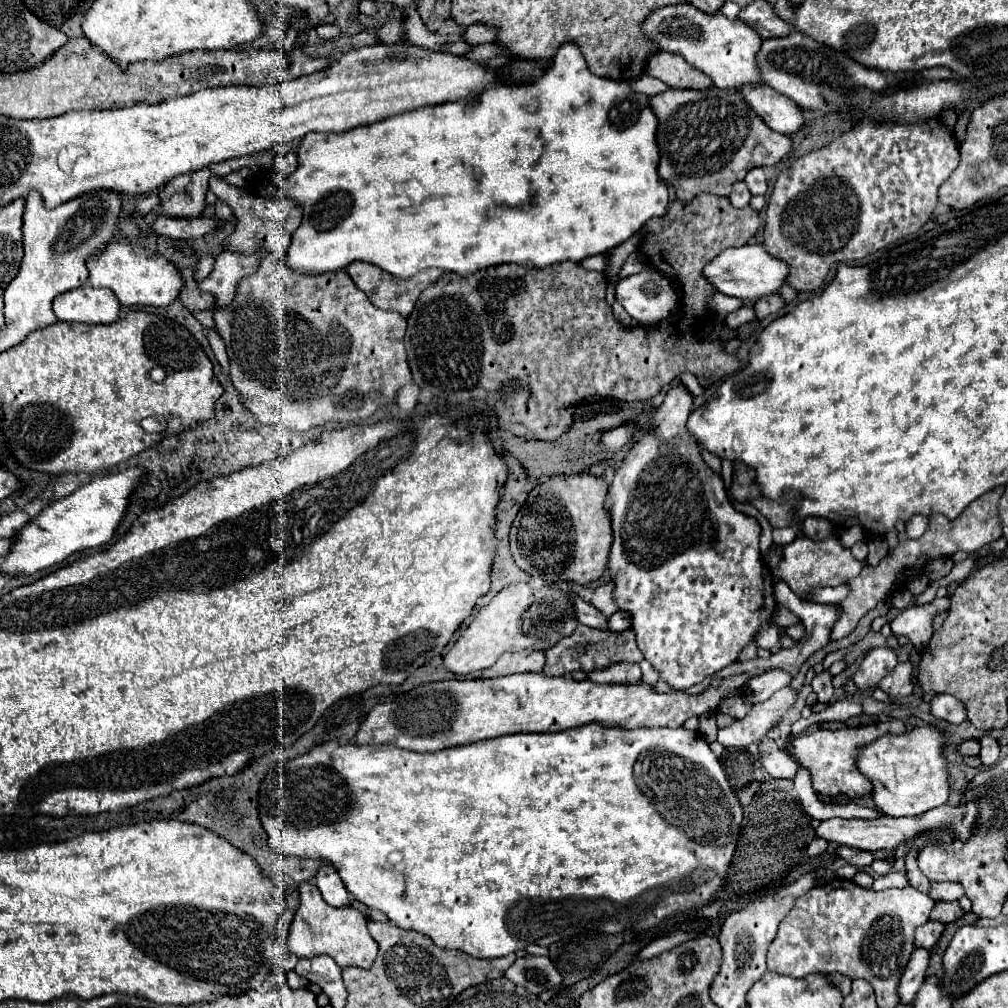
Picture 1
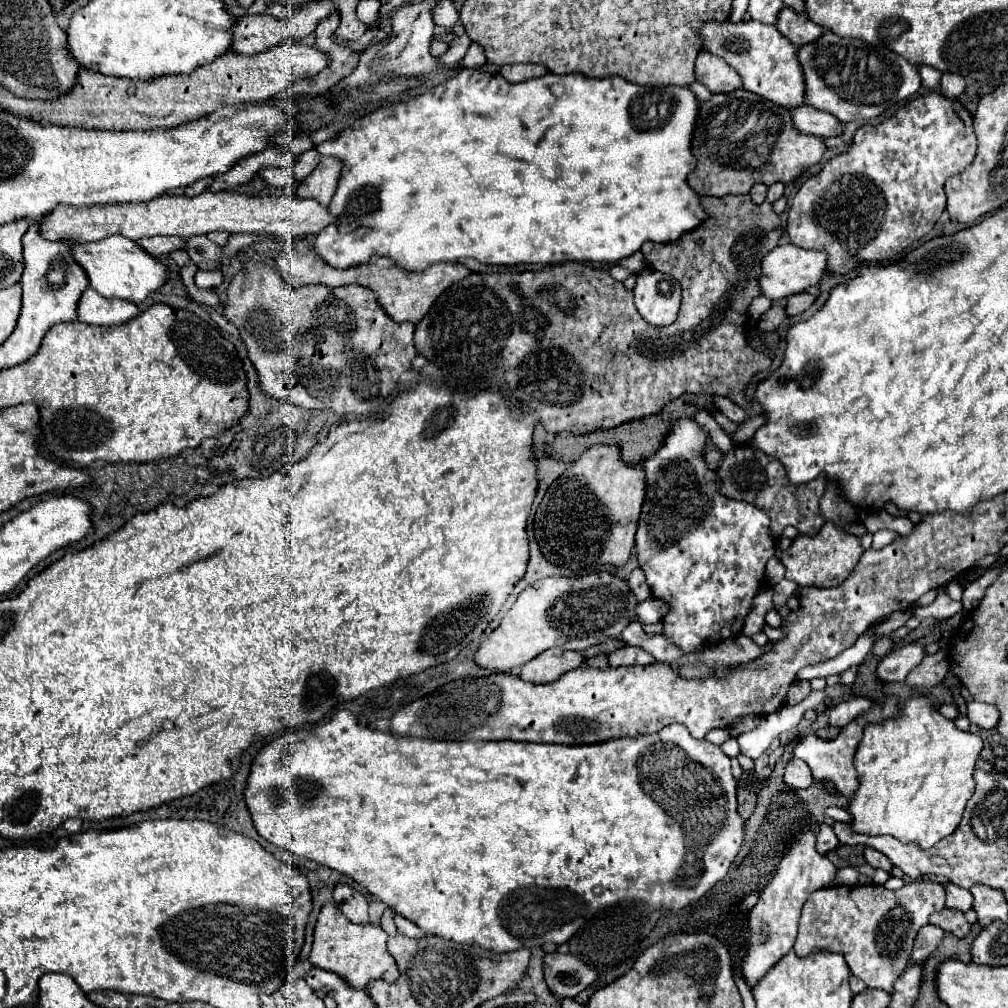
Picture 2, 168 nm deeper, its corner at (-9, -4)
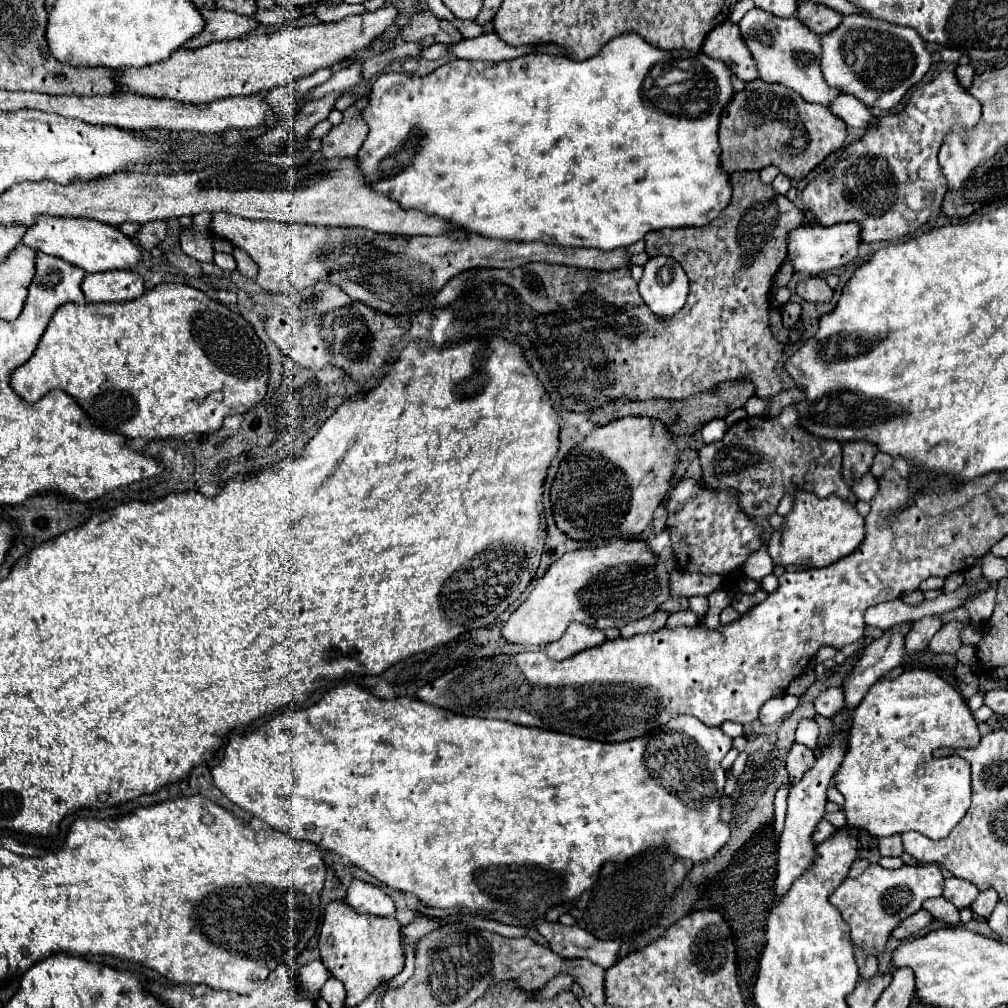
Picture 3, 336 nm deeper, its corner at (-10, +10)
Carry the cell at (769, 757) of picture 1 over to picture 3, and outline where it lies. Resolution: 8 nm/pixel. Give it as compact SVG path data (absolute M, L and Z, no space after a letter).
M795 743L787 757L787 771L789 771L791 781L799 781L811 769L813 763L815 763L815 753L807 749L805 745Z

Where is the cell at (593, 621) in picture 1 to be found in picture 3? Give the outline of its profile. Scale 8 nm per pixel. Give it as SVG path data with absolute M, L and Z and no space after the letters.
M685 609L685 611L677 611L673 613L669 619L667 619L667 627L679 627L679 625L685 625L685 627L693 627L699 623L699 617L691 611L691 609Z

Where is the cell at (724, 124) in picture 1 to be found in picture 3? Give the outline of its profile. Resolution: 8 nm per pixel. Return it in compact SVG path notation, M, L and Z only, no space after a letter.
M761 79L747 83L745 91L735 93L731 105L723 111L719 143L723 149L721 163L729 173L775 165L789 179L805 179L825 157L845 145L847 125L827 105L807 103L799 93L771 85Z

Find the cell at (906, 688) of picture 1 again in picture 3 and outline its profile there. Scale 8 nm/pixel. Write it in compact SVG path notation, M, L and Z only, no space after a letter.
M951 621L947 623L929 643L929 649L933 653L957 653L957 649L963 645L961 643L961 631L963 631L965 623L961 621Z

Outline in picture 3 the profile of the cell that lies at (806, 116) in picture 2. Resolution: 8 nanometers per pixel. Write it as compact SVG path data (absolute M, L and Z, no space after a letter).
M841 95L835 99L835 103L829 105L833 109L833 113L837 113L839 117L843 117L843 121L849 127L859 127L859 129L869 129L877 123L877 115L857 97L853 95Z

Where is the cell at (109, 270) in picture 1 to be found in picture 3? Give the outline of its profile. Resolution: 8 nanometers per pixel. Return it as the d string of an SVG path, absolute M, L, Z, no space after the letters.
M41 215L35 219L31 227L27 227L21 241L27 247L33 247L35 251L65 259L67 263L77 265L87 273L101 273L101 271L111 271L111 269L133 269L141 261L139 247L127 235L95 219Z

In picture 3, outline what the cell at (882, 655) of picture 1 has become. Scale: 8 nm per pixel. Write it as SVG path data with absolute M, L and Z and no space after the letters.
M923 617L919 621L913 623L913 629L909 631L905 645L907 645L907 653L917 653L921 649L925 649L931 641L931 637L943 627L943 621L939 617Z

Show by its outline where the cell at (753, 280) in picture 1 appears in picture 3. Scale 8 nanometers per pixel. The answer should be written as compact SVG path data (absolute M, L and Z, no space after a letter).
M855 221L849 223L837 223L831 227L823 225L807 225L797 227L789 237L789 261L793 263L797 273L823 273L831 271L835 267L841 267L849 261L853 261L859 253L861 245L861 225Z

